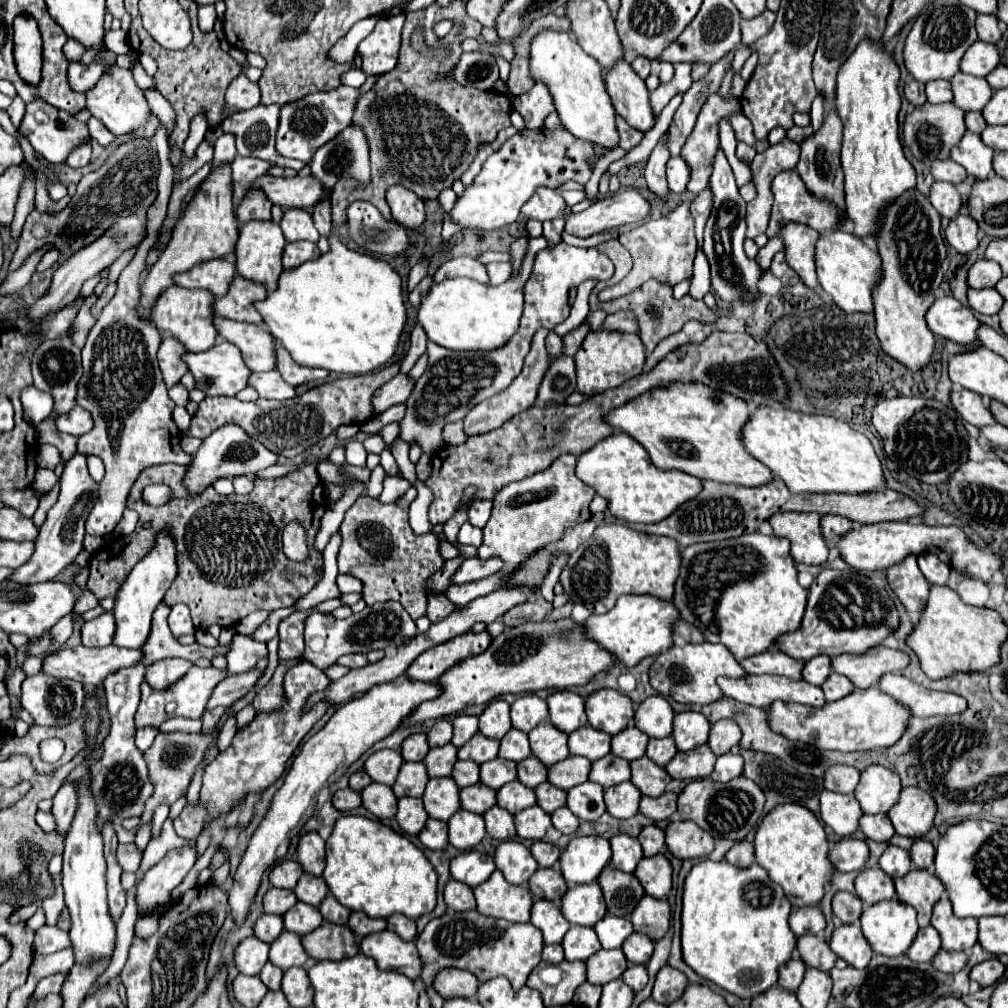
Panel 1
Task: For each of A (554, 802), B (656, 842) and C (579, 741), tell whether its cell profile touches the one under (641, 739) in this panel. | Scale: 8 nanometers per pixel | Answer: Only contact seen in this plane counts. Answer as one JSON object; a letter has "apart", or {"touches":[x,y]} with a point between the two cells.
{"A":"apart","B":"apart","C":{"touches":[610,743]}}

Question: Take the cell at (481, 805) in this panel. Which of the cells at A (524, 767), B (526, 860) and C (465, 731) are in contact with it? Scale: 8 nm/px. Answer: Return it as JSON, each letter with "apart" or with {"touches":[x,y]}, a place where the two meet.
{"A":"apart","B":"apart","C":"apart"}

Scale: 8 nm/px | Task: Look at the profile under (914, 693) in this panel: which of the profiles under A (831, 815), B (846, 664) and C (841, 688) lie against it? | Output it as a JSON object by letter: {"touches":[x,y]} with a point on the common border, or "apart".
{"A":"apart","B":{"touches":[887,672]},"C":"apart"}

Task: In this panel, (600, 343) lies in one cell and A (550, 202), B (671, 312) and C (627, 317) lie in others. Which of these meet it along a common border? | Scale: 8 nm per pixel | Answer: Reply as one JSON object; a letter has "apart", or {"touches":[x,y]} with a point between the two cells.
{"A":"apart","B":{"touches":[642,343]},"C":{"touches":[618,330]}}

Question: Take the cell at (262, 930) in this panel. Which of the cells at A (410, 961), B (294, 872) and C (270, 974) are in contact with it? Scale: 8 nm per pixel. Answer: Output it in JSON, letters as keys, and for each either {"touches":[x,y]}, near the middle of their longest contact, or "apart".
{"A":"apart","B":"apart","C":"apart"}

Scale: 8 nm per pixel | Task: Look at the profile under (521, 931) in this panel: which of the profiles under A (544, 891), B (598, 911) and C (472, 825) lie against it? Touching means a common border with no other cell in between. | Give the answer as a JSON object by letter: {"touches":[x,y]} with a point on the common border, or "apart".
{"A":"apart","B":"apart","C":"apart"}

